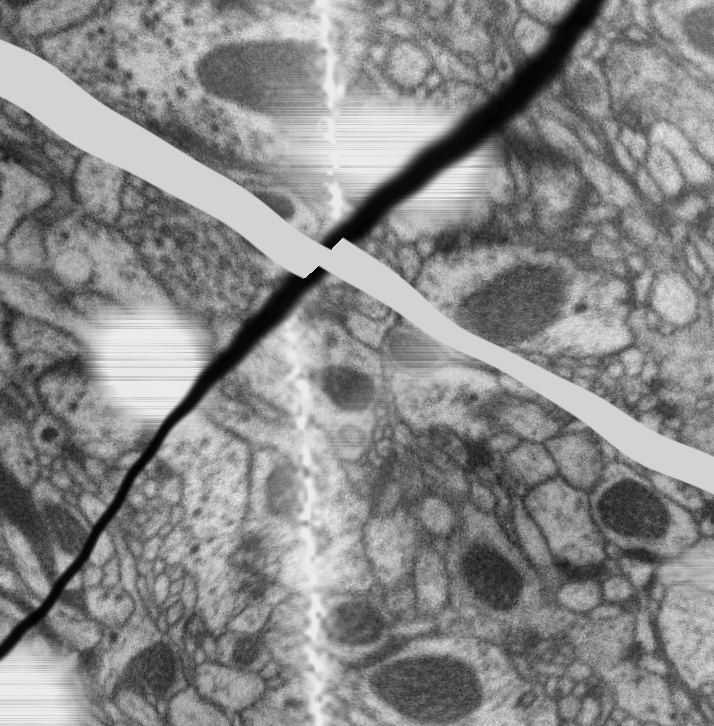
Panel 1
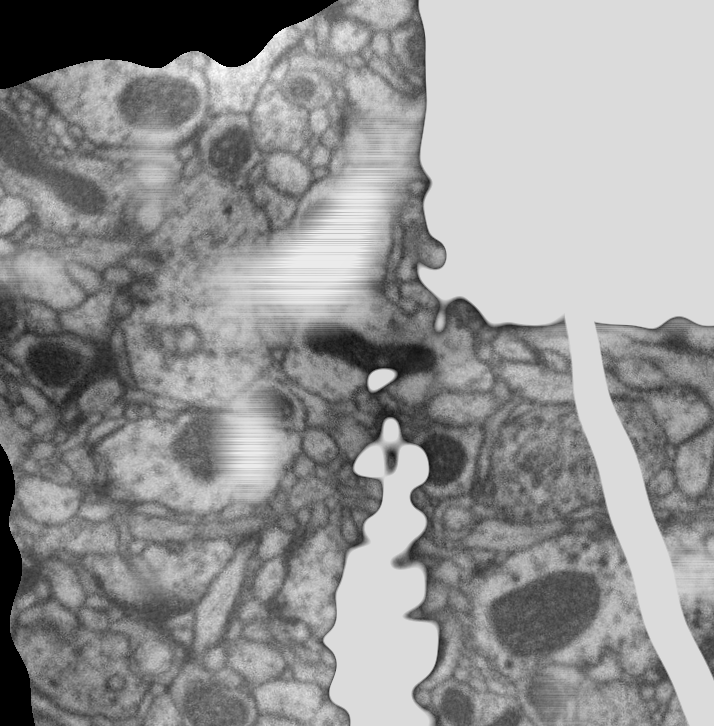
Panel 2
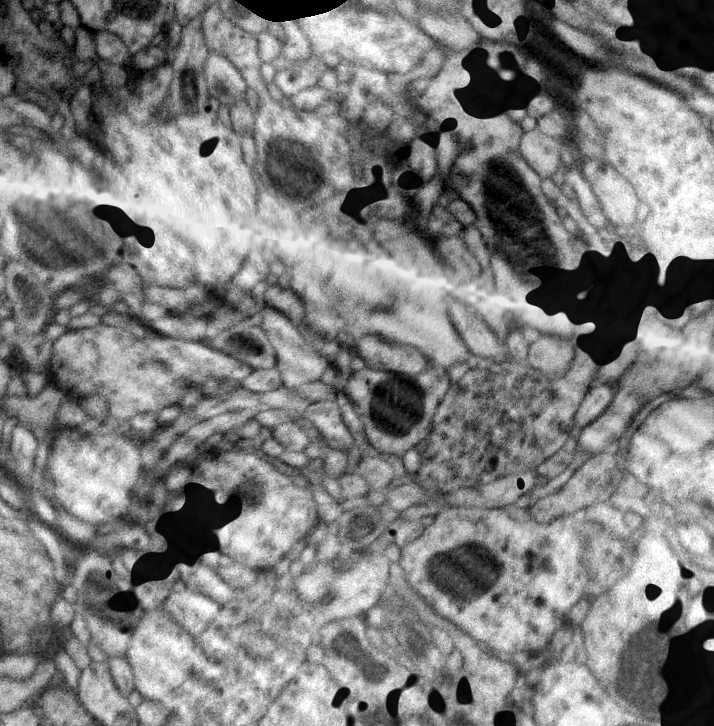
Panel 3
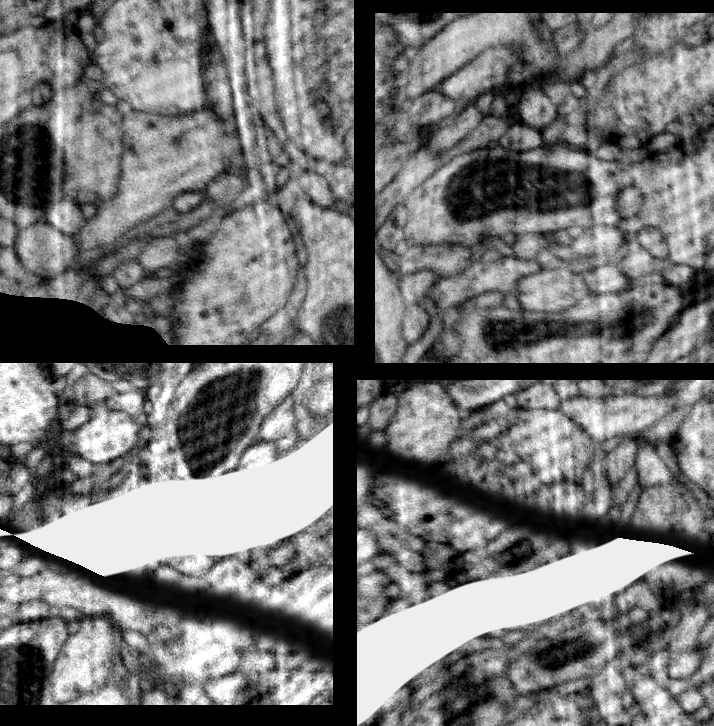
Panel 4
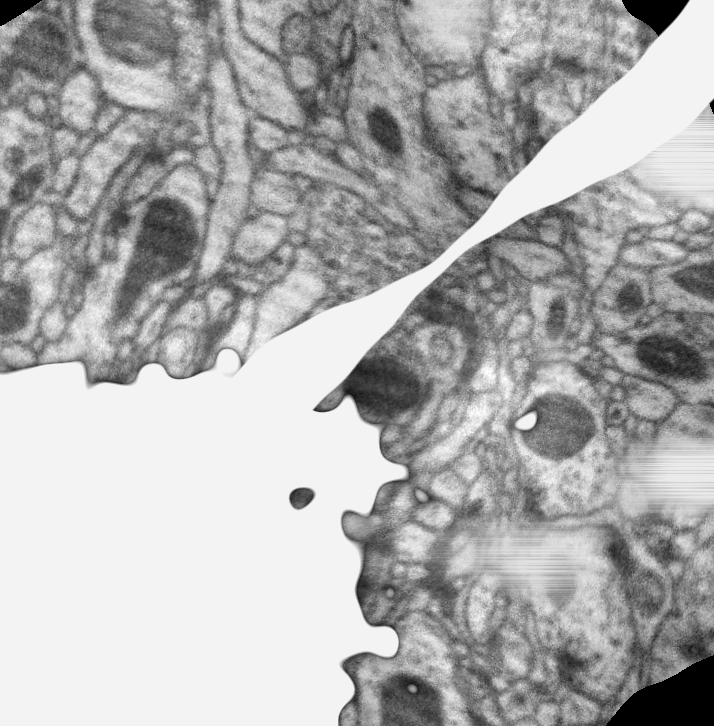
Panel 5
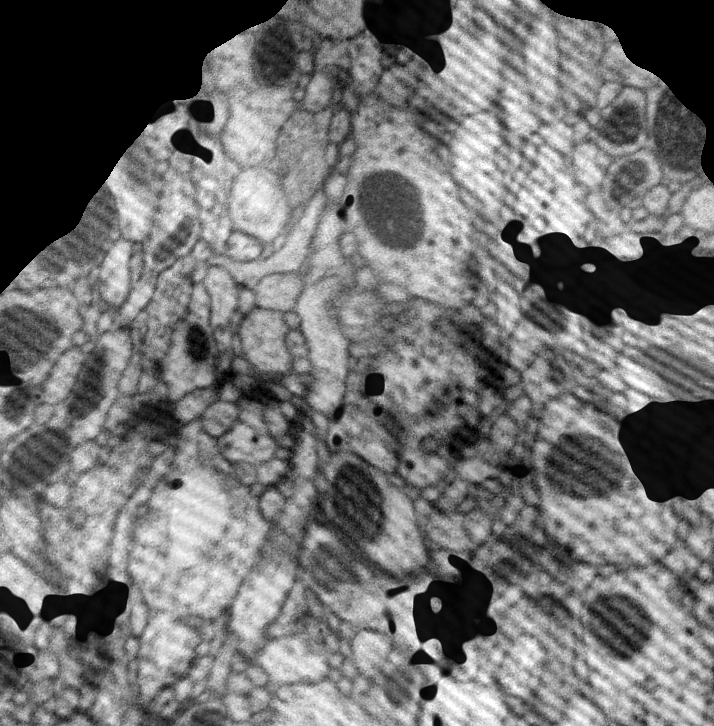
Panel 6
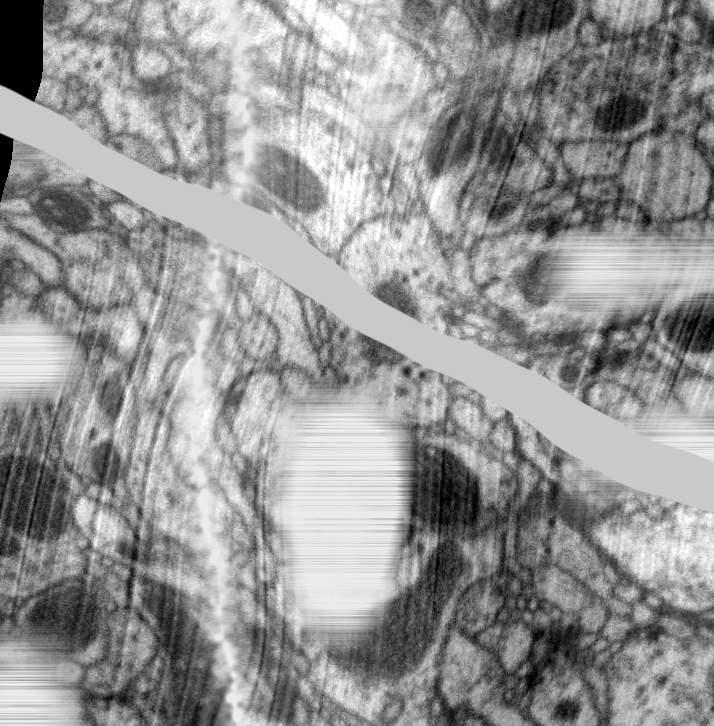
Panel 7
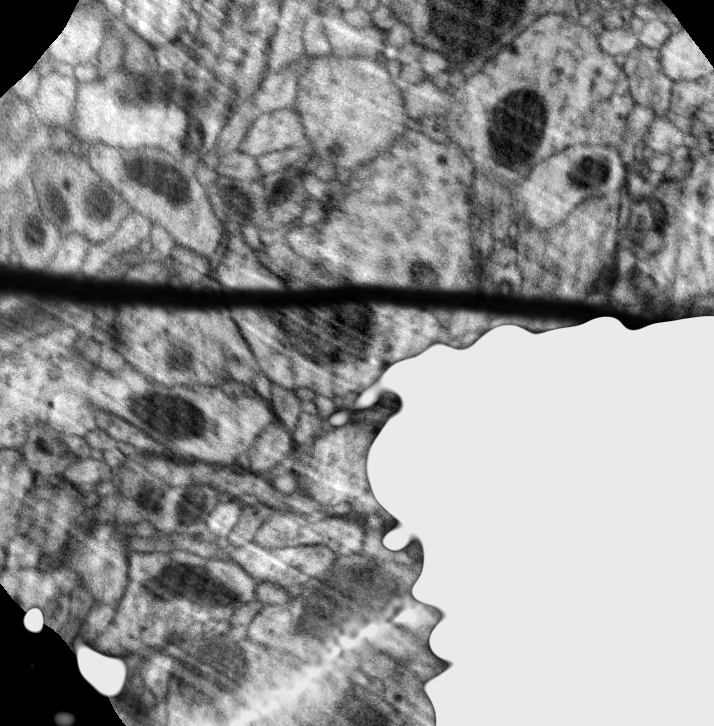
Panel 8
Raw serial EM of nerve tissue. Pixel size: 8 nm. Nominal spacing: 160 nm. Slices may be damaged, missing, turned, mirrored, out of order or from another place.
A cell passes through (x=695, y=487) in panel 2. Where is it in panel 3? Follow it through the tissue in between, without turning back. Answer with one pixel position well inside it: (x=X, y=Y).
(x=673, y=367)

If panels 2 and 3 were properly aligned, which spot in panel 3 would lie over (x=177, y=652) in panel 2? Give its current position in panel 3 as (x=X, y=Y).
(x=89, y=556)

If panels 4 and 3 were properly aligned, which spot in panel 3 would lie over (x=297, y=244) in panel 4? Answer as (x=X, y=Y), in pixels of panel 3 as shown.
(x=648, y=413)

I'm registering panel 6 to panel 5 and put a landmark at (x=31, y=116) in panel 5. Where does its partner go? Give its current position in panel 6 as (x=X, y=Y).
(x=71, y=276)

